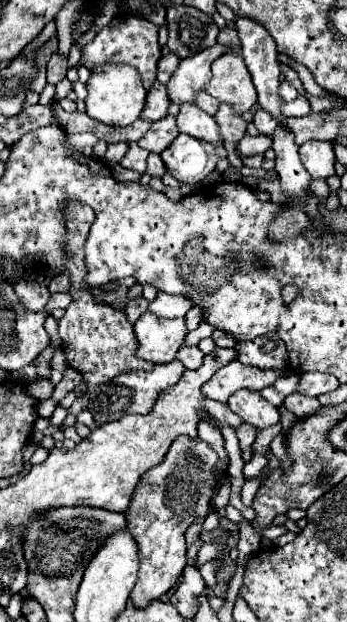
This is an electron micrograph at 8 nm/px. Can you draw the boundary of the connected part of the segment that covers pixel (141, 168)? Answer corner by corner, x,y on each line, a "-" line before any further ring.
130,143
130,149
128,149
128,153
122,157
120,165
126,167
126,169
134,169
134,171
138,171
138,173
144,173
144,171
146,171
146,159
148,159
148,155
150,155
150,153
148,153
146,149
138,147
136,143

